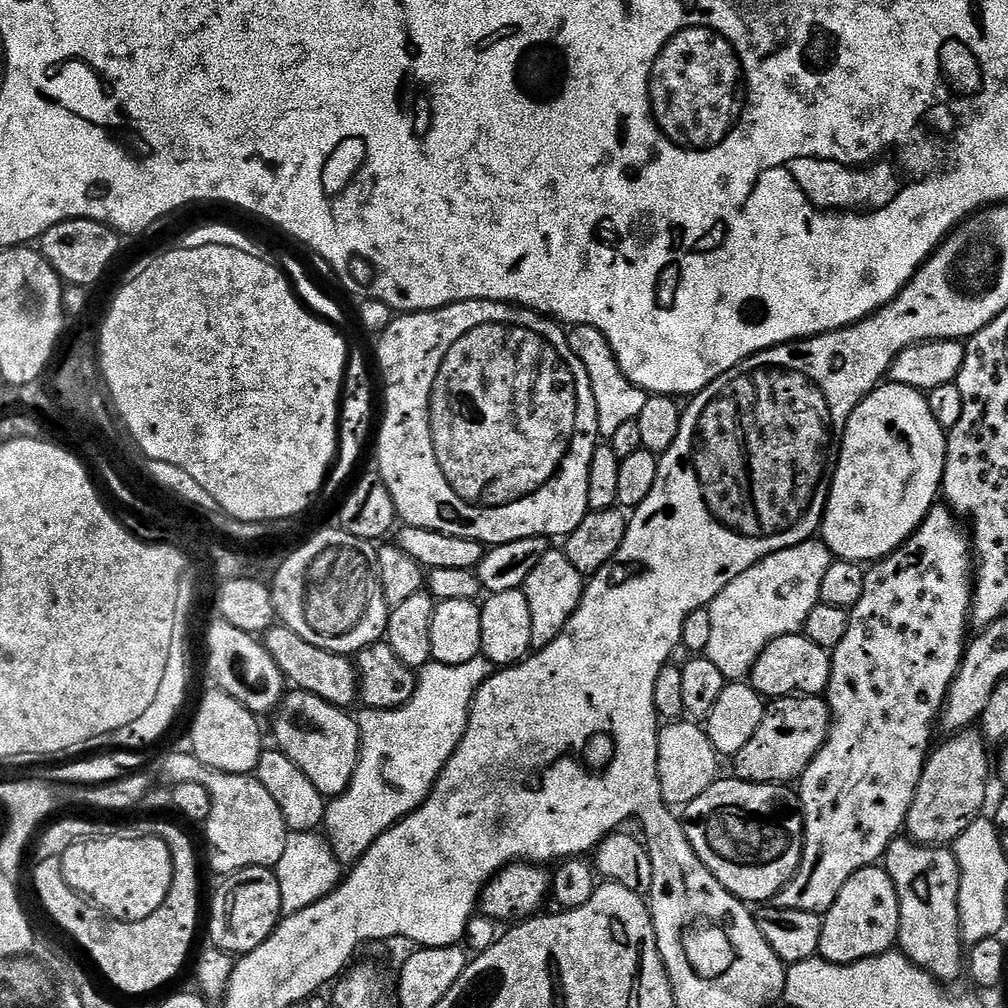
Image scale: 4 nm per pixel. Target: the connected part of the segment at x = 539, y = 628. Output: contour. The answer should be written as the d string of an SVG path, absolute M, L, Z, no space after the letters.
M550 550L542 554L542 562L530 570L530 578L526 578L522 591L526 594L526 602L530 602L530 638L532 648L539 650L550 646L558 634L566 626L566 622L578 610L581 598L584 597L585 577L574 570L570 558L566 558L563 550Z

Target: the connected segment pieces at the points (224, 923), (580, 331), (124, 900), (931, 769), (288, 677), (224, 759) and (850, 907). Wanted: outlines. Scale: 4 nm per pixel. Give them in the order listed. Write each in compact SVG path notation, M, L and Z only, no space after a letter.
M247 868L241 872L233 872L231 876L219 881L220 889L212 900L212 917L208 920L208 936L211 947L227 952L233 957L245 956L247 952L258 950L262 942L266 942L276 931L282 919L282 890L278 890L278 878L270 868Z
M573 324L567 329L567 334L570 350L574 350L578 362L582 362L586 370L586 378L590 378L590 390L594 394L600 436L610 438L625 422L636 420L638 414L642 414L642 406L646 406L649 393L630 378L626 378L626 374L622 374L622 366L618 366L618 358L610 342L606 342L602 330L594 330L594 326L585 324Z
M108 836L103 838L89 838L79 840L70 846L60 857L62 874L66 882L81 897L87 898L95 907L99 908L105 917L114 920L145 920L166 902L166 894L170 890L172 881L172 859L166 842L157 836Z
M973 726L953 733L942 746L931 751L905 820L905 831L916 843L953 843L983 813L990 772L986 747L988 742L982 731Z
M277 623L263 633L262 643L270 658L278 662L278 670L282 670L285 681L293 689L314 694L345 710L351 709L352 703L357 703L360 694L360 677L356 675L355 663L349 657L327 652L318 646L310 646L306 638L298 638L294 630L281 623Z
M211 690L200 700L196 708L196 717L192 720L192 745L190 751L203 764L226 774L255 773L260 755L266 751L264 736L260 733L257 713L250 711L242 702L230 694Z
M869 866L858 870L846 882L846 886L838 890L834 906L823 913L819 955L832 964L853 964L893 951L900 939L899 905L896 887L885 868Z

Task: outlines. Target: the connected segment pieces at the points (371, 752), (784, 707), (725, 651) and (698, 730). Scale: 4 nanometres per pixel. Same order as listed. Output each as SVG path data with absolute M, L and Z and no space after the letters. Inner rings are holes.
M483 654L462 662L462 666L433 662L419 669L410 702L394 710L364 708L359 713L358 766L346 791L327 801L322 825L341 865L357 864L381 834L426 802L436 779L466 734L476 691L493 671L494 665Z
M823 695L782 696L773 699L765 707L762 726L758 726L754 738L750 738L750 742L746 742L746 746L742 746L742 750L738 750L734 757L735 779L751 784L785 786L799 781L818 750L822 750L831 725L832 712Z
M813 538L762 558L713 598L707 607L711 633L706 655L722 670L725 681L747 681L754 662L770 642L803 633L810 612L820 603L822 578L826 578L833 559L823 539Z
M684 718L665 723L658 738L658 778L665 801L687 802L701 796L718 779L716 760L718 754L699 723Z

